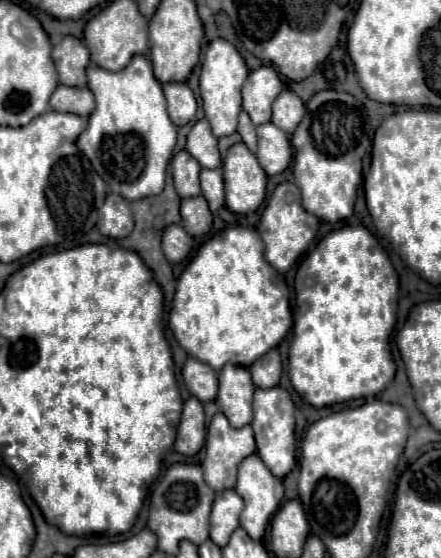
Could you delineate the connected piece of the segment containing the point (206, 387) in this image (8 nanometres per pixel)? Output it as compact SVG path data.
M189 358L183 366L183 380L195 398L201 402L211 402L217 396L217 372L195 358Z

